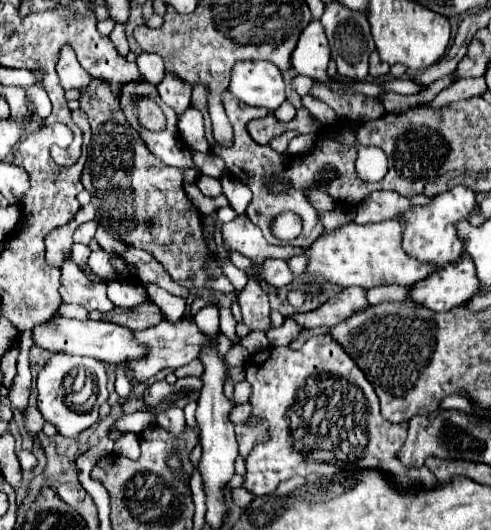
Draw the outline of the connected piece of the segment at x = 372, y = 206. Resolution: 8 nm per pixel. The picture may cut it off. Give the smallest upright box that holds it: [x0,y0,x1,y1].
[354,192,412,224]

